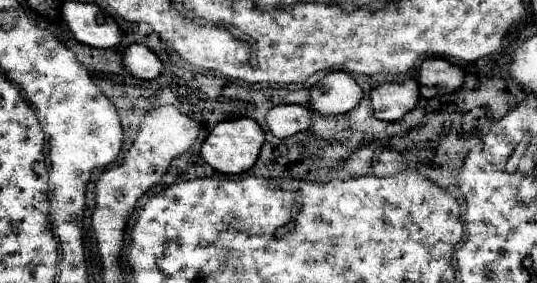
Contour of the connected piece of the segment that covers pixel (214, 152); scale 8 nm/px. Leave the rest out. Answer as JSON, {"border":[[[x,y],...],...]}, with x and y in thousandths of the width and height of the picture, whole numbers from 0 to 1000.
{"border":[[[439,417],[439,424],[417,424],[417,431],[402,438],[399,459],[391,466],[391,481],[380,495],[372,544],[399,601],[406,601],[413,615],[447,615],[473,587],[488,509],[492,509],[492,466],[477,424]]]}

